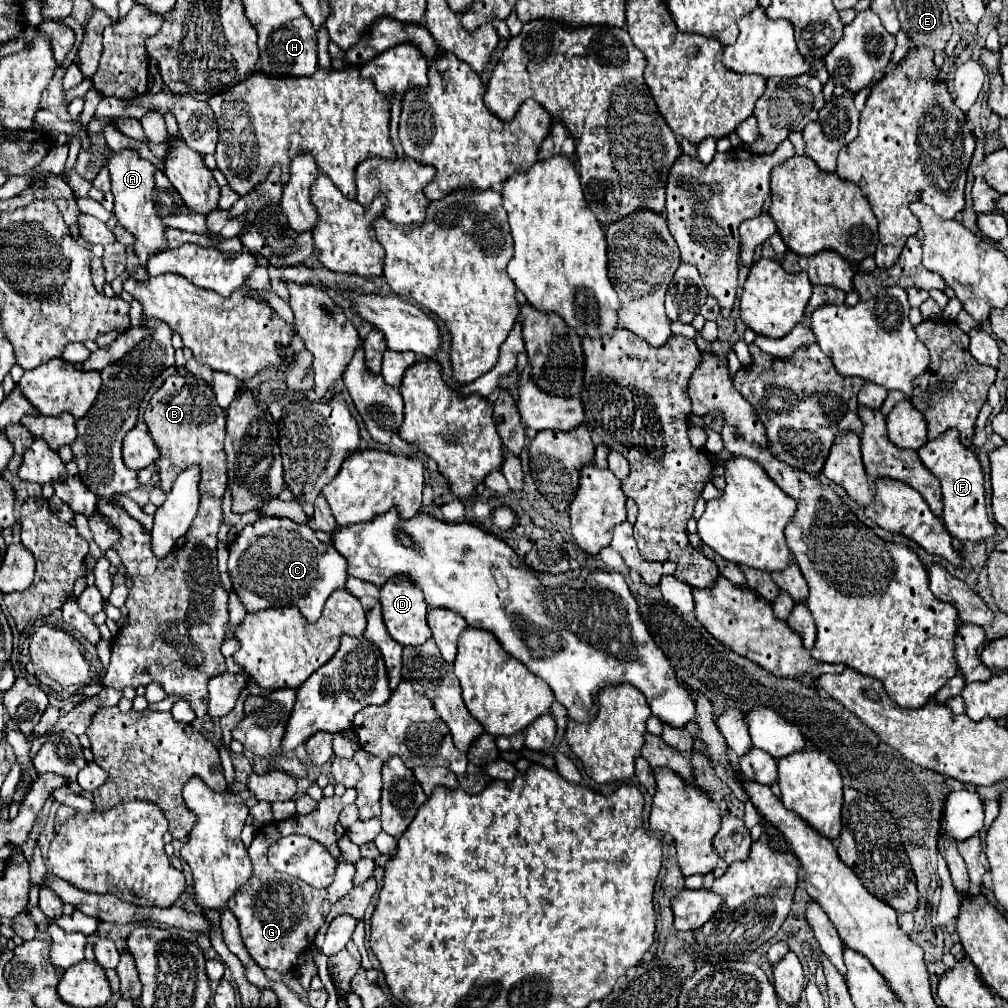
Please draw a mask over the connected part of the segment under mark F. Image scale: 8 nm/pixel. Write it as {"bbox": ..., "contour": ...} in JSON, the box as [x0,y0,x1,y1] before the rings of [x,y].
{"bbox":[918,430,996,542],"contour":[[[948,430],[942,436],[928,440],[922,448],[918,448],[918,456],[922,464],[932,472],[942,486],[942,522],[950,536],[956,536],[960,542],[984,542],[996,536],[996,526],[988,520],[986,504],[984,504],[984,474],[976,454],[960,444],[958,430]]]}

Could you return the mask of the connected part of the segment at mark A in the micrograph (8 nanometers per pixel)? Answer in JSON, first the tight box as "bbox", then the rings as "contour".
{"bbox":[106,148,166,266],"contour":[[[124,148],[124,150],[110,150],[108,158],[106,158],[106,166],[110,170],[110,178],[112,178],[112,194],[114,194],[114,214],[118,218],[118,222],[128,228],[134,236],[136,236],[136,244],[134,250],[140,258],[140,264],[144,266],[148,256],[160,252],[166,248],[166,238],[164,238],[164,222],[158,218],[154,202],[152,202],[152,190],[154,190],[154,172],[158,172],[158,168],[142,158],[138,154],[136,148]]]}

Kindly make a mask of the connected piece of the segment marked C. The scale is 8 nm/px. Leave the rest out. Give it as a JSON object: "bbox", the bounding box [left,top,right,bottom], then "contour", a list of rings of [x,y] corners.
{"bbox":[228,516,348,622],"contour":[[[278,516],[260,518],[258,522],[246,526],[238,534],[234,544],[230,544],[228,550],[230,550],[228,572],[232,578],[232,586],[248,612],[258,612],[272,606],[296,606],[300,608],[302,616],[308,622],[316,622],[320,618],[320,612],[328,596],[334,590],[344,588],[348,578],[344,556],[340,556],[330,544],[324,544],[322,540],[318,540],[312,528],[308,528],[306,524],[296,524],[290,518],[278,518]]]}

